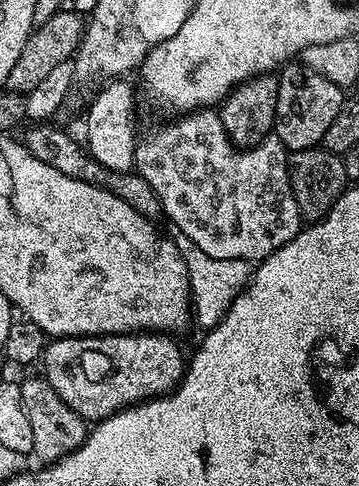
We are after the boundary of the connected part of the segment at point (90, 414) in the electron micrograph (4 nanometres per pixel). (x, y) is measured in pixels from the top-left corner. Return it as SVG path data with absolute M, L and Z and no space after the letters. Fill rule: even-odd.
M122 332L119 336L60 336L47 343L41 363L46 364L44 375L52 390L56 390L56 394L60 394L60 398L64 398L64 402L80 414L80 418L97 422L107 420L131 404L165 396L178 387L184 371L184 356L182 360L182 352L174 340L177 339L156 332Z

